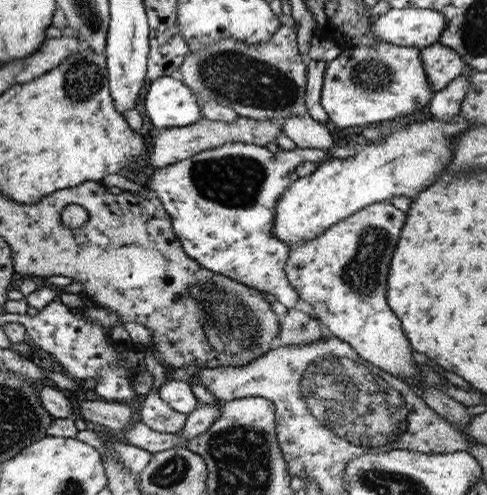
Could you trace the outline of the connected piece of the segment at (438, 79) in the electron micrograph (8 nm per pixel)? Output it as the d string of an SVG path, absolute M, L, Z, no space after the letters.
M440 42L421 49L420 60L434 93L446 88L468 68L458 52Z

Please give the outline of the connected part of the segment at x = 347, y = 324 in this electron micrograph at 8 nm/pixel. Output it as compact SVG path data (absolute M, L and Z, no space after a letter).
M386 201L363 208L348 219L334 224L316 239L308 239L296 245L296 248L292 247L285 264L285 275L290 286L298 294L300 305L306 304L314 308L315 316L318 316L317 319L325 325L325 330L329 334L335 335L342 342L347 342L363 360L368 360L384 372L390 372L413 390L414 386L418 388L427 384L420 377L420 367L416 363L419 356L410 346L400 319L388 305L386 287L391 258L404 227L406 215L407 213Z

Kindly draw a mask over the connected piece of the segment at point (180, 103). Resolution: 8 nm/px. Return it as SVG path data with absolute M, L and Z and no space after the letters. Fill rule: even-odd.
M170 76L151 81L144 108L150 122L160 130L190 126L203 118L200 101L194 92Z

